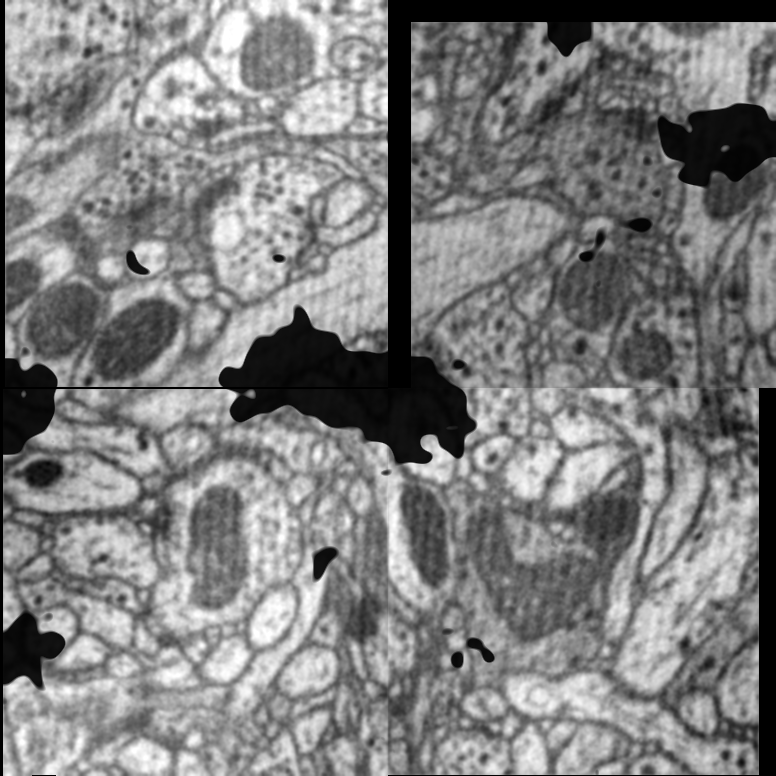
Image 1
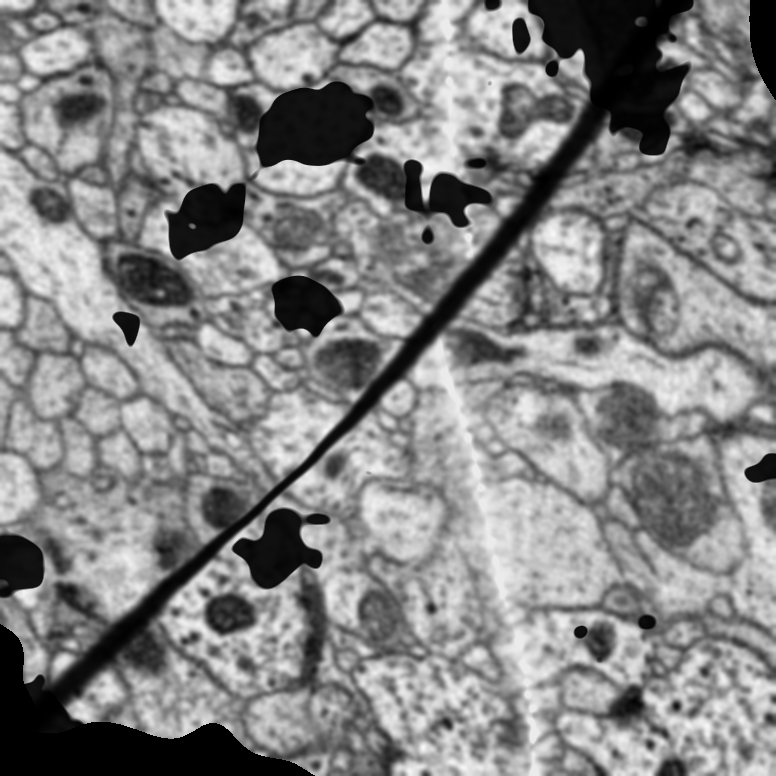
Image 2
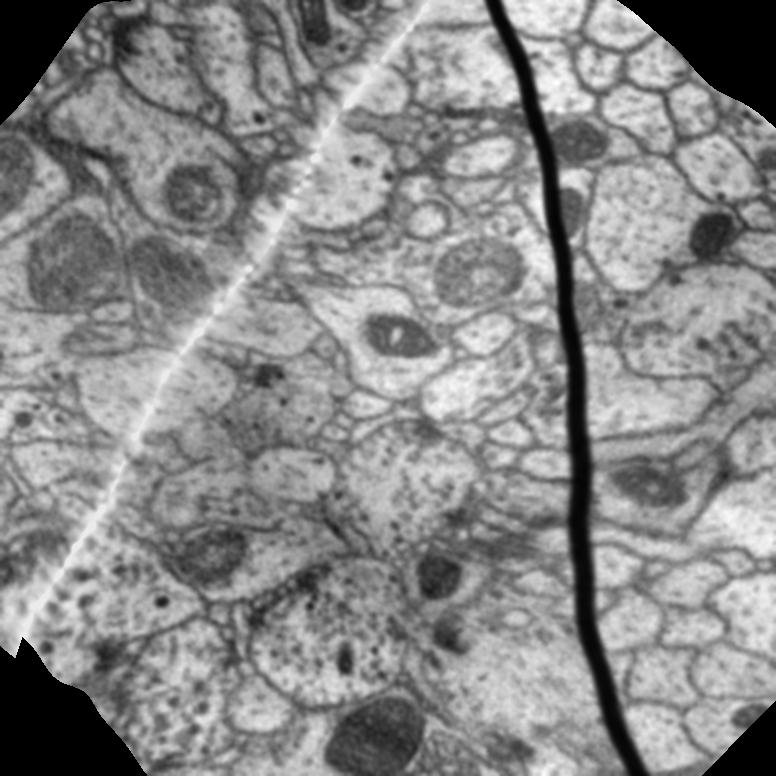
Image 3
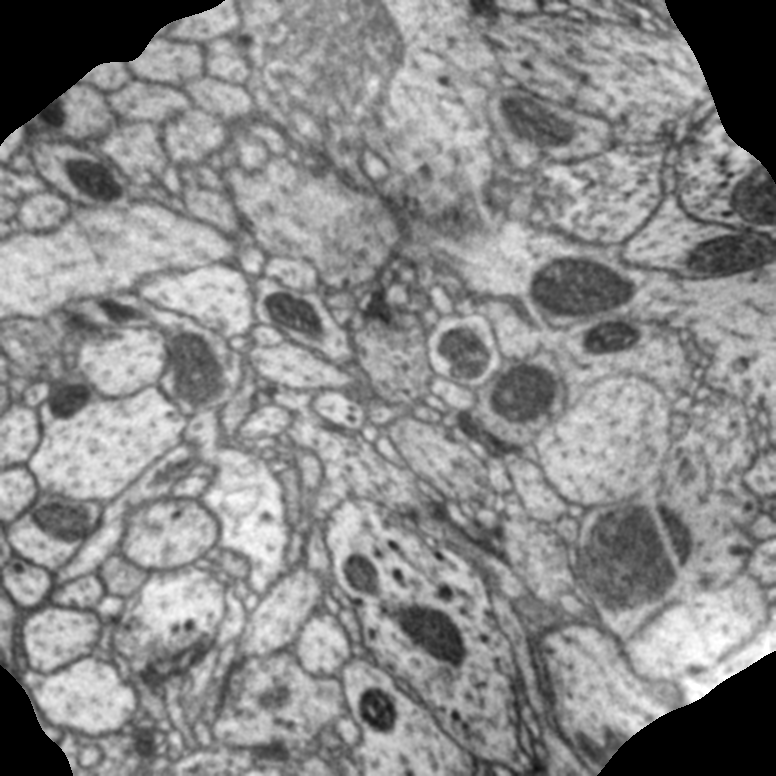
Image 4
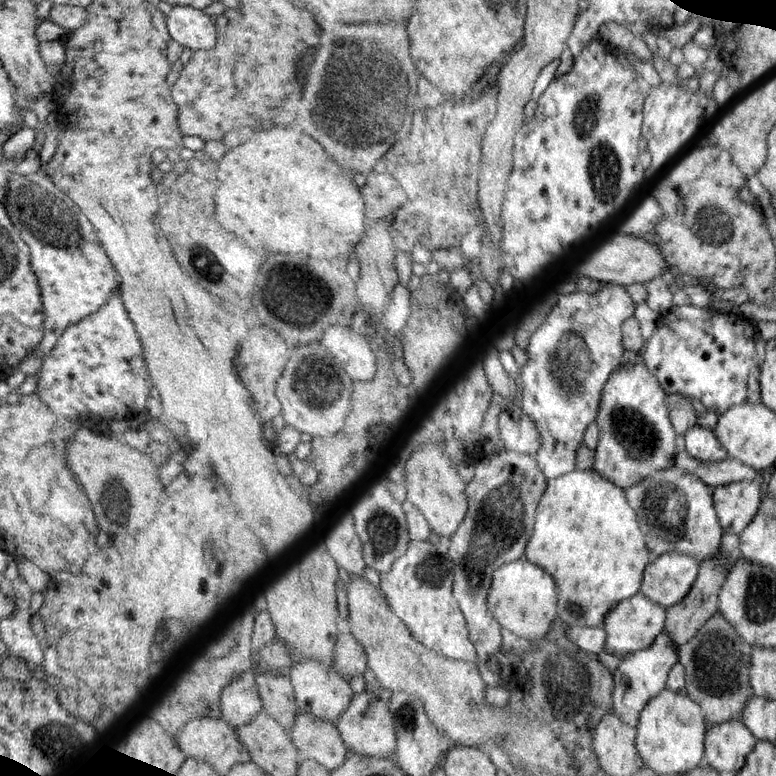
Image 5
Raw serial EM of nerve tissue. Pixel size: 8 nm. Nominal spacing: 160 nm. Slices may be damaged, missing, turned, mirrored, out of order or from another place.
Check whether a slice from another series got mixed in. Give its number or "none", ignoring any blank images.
1

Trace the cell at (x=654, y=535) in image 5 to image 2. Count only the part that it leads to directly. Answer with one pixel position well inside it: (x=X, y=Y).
(x=389, y=44)

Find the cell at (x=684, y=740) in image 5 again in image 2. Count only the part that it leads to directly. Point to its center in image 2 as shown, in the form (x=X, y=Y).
(x=199, y=4)

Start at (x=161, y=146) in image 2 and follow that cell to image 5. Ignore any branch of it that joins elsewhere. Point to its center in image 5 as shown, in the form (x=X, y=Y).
(x=524, y=599)

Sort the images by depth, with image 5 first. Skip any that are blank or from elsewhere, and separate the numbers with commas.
5, 4, 3, 2

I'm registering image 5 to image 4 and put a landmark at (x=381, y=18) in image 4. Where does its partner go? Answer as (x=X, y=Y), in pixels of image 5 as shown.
(x=154, y=659)

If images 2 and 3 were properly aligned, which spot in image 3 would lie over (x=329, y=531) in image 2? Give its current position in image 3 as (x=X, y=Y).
(x=323, y=530)

